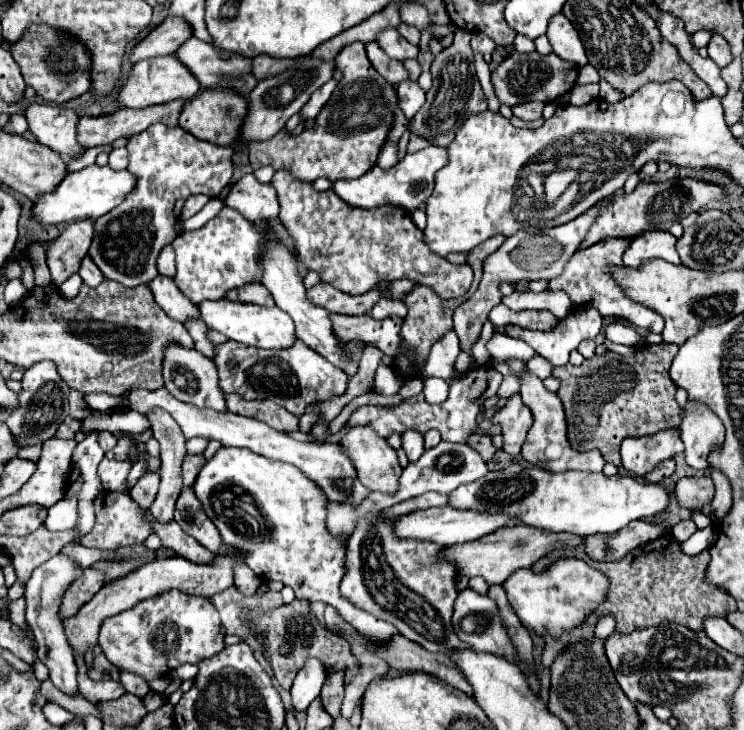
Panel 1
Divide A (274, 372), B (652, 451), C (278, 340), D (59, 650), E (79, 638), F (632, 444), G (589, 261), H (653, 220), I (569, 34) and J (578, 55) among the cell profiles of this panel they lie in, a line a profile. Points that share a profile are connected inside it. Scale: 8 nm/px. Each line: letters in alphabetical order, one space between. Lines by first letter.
A
B F
C
D
E
G
H
I J

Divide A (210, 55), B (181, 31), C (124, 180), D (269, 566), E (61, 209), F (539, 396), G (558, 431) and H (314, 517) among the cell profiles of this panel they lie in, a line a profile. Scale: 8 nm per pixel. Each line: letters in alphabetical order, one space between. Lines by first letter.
A
B
C E
D H
F G

